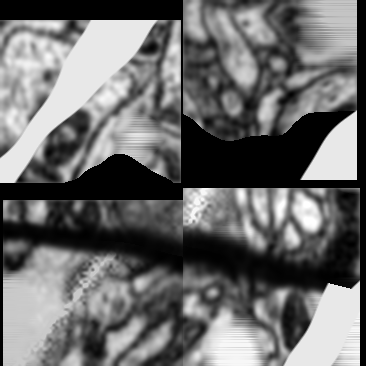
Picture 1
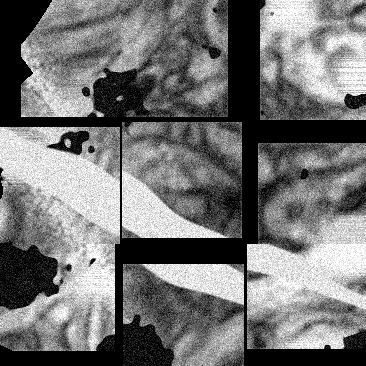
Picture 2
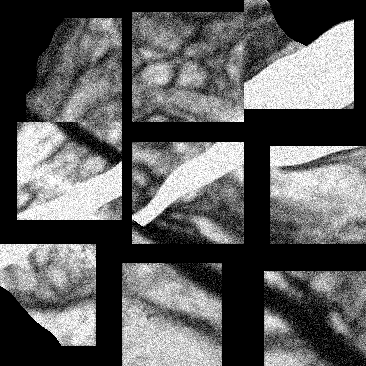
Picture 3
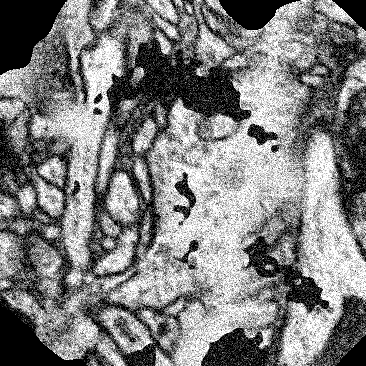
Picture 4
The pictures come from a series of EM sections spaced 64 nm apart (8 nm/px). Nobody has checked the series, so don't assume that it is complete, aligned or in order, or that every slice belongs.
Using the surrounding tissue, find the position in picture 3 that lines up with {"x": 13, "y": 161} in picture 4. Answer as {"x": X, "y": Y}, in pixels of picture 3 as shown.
{"x": 198, "y": 33}

